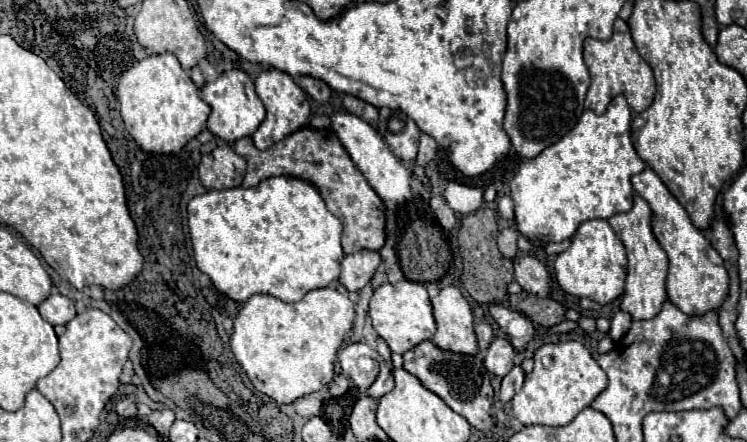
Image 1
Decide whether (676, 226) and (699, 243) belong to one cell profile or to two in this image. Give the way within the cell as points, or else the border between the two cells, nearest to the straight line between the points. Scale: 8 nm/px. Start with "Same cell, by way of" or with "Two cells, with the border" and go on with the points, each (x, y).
Same cell, by way of (686, 231)

